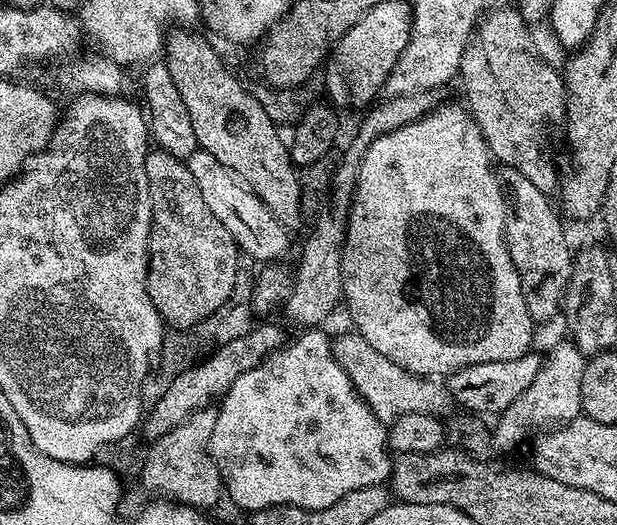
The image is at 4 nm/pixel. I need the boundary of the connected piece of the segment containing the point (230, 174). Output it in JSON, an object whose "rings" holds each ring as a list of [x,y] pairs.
{"rings":[[[197,150],[193,156],[189,156],[187,161],[190,174],[194,174],[194,182],[198,182],[198,190],[202,190],[202,198],[206,201],[206,206],[210,206],[210,214],[230,230],[237,248],[245,257],[253,256],[259,262],[276,262],[288,252],[289,229],[284,228],[266,210],[266,206],[258,194],[254,194],[244,184],[244,180],[230,166],[222,166],[214,154],[203,150]]]}

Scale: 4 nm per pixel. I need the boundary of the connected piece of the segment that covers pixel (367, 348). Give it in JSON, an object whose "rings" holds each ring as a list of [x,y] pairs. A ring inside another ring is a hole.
{"rings":[[[355,330],[344,332],[332,340],[332,356],[342,366],[342,370],[355,386],[356,393],[364,399],[366,406],[374,410],[385,426],[392,424],[404,414],[428,414],[443,417],[454,401],[449,396],[447,387],[439,379],[419,376],[386,358],[386,354],[378,354],[370,342]]]}

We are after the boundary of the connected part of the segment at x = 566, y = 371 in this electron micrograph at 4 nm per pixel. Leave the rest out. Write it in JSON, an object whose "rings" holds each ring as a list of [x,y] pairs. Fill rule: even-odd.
{"rings":[[[560,342],[549,349],[528,390],[497,417],[492,432],[500,432],[500,440],[493,440],[493,445],[503,453],[511,453],[508,444],[513,444],[515,449],[519,449],[532,430],[536,432],[559,426],[581,415],[582,379],[587,361],[584,353],[578,351],[576,345],[571,342]]]}

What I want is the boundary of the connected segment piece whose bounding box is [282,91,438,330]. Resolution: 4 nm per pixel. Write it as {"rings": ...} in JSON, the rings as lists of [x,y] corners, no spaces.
{"rings":[[[415,92],[412,96],[394,96],[385,99],[385,104],[375,103],[368,111],[363,113],[364,121],[360,124],[360,129],[356,132],[356,137],[352,140],[352,152],[348,152],[339,161],[335,174],[332,175],[332,183],[328,186],[328,195],[324,201],[324,207],[314,218],[316,224],[312,228],[312,233],[308,236],[308,241],[304,244],[304,257],[300,260],[300,269],[297,267],[292,281],[292,293],[282,309],[283,315],[288,315],[299,327],[304,330],[311,329],[313,326],[320,326],[324,319],[335,310],[341,307],[344,295],[344,283],[342,282],[342,254],[344,253],[344,243],[346,242],[346,230],[348,229],[348,211],[352,209],[352,195],[356,189],[356,169],[360,167],[360,158],[364,151],[371,146],[382,134],[390,134],[390,130],[398,130],[410,122],[420,120],[427,116],[433,108],[437,107],[437,93]]]}

